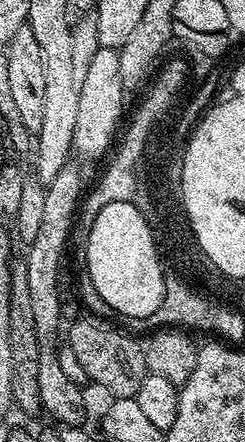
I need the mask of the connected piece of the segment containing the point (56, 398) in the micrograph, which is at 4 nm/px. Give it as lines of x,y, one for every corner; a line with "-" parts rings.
70,162
55,174
55,178
47,185
45,190
45,203
43,205
43,222
39,229
39,234
35,237
35,242
27,246
27,254
24,253
23,259
27,266
27,290
31,294
31,310
35,313
35,334
39,338
39,398
41,399
42,409
47,413
50,412
56,423
61,426
77,426
82,423
85,416
85,396
82,385
76,384
67,378
66,373
59,366
57,350
59,339
57,335
62,335
63,324
61,328
61,288
57,285
57,279
61,276
61,259
66,258
69,245
69,232
78,214
79,205
83,200
83,190
81,192
81,172
75,166
76,163

